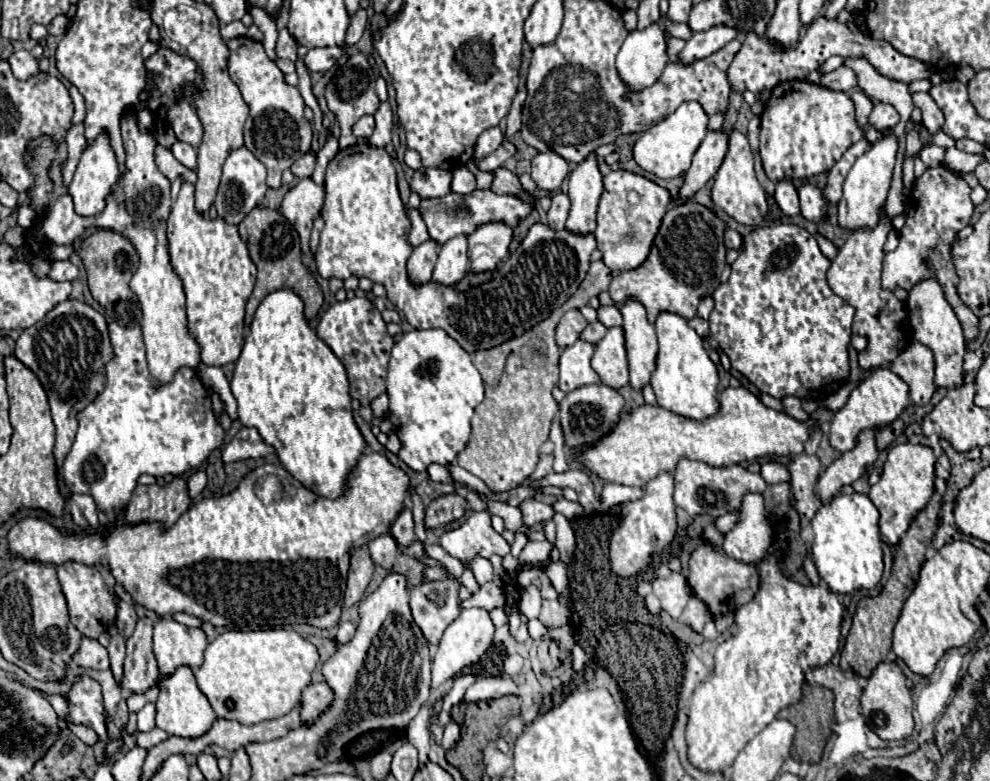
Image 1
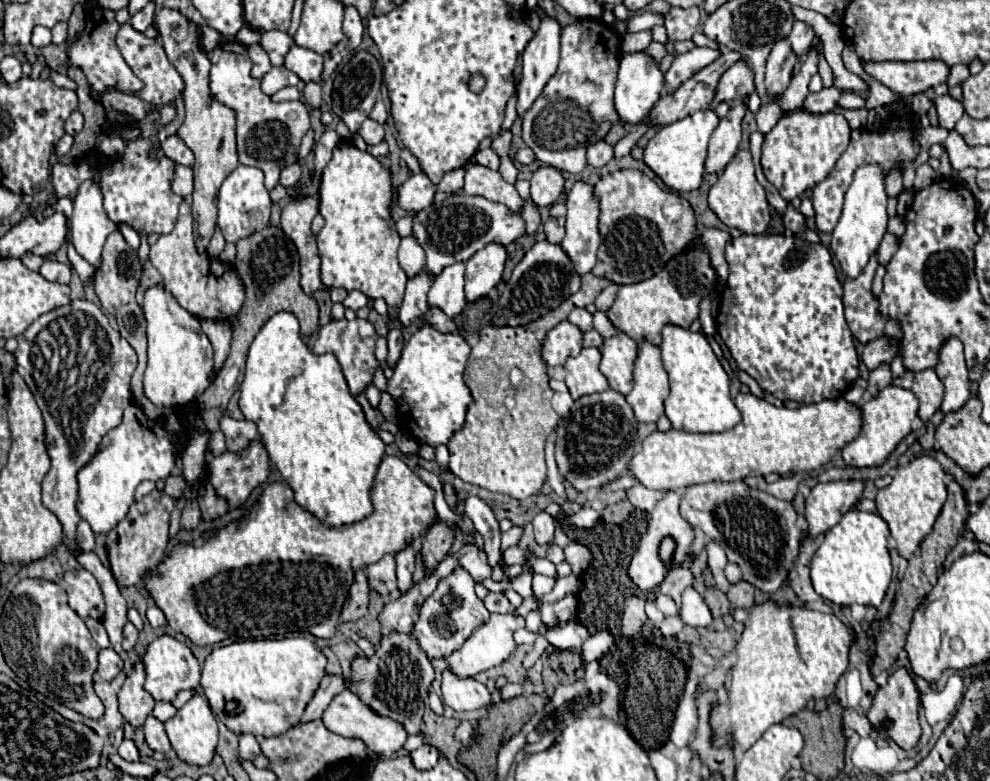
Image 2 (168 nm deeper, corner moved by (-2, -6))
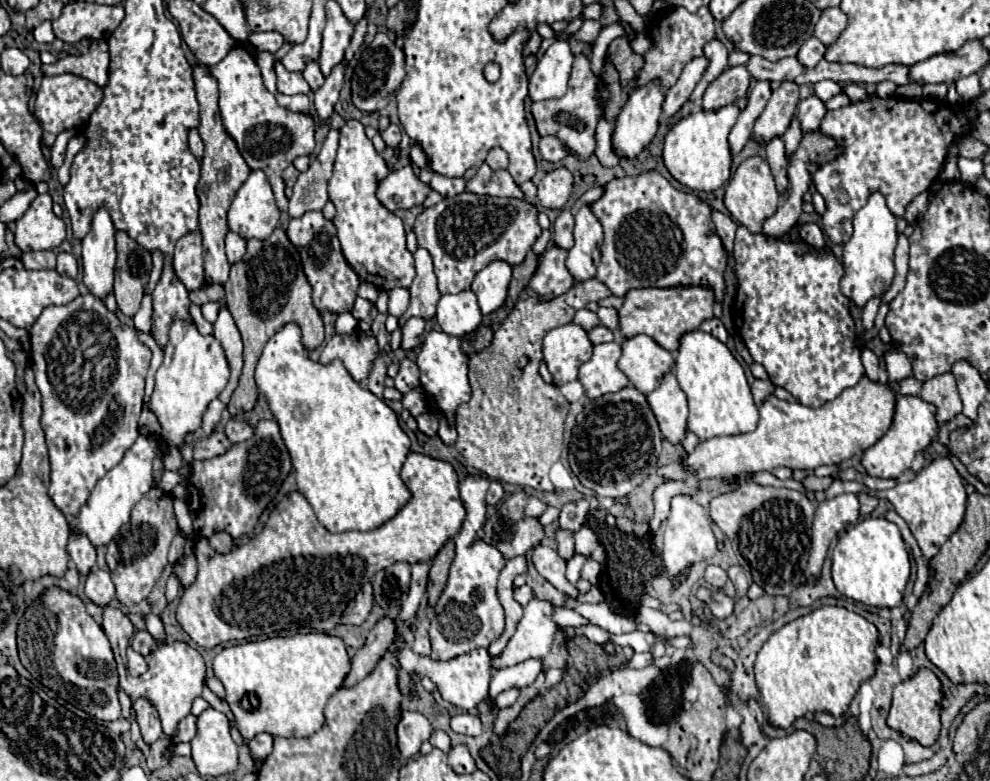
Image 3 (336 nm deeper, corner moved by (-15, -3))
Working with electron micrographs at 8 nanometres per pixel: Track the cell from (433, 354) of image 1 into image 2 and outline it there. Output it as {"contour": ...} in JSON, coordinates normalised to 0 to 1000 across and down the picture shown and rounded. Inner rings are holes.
{"contour":[[[435,417],[423,420],[407,443],[391,502],[401,515],[401,530],[419,540],[417,558],[421,566],[441,574],[470,545],[470,533],[478,515],[476,499],[468,487],[474,453],[476,446],[466,428],[445,428]]]}

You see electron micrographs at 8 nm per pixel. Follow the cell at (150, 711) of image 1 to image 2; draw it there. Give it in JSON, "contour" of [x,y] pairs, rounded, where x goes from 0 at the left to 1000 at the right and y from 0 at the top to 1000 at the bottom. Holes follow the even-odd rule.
{"contour":[[[159,899],[157,901],[157,907],[155,907],[155,912],[153,912],[153,917],[157,917],[159,922],[163,922],[163,924],[167,924],[169,919],[173,919],[173,917],[177,917],[177,907],[175,907],[175,901],[171,901],[171,899]]]}

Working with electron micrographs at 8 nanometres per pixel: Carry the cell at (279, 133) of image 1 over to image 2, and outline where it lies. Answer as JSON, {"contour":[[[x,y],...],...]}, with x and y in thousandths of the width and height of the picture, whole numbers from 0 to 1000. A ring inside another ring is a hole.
{"contour":[[[227,54],[217,59],[217,64],[211,69],[215,87],[213,87],[213,118],[215,123],[235,138],[239,143],[239,195],[241,195],[241,207],[247,213],[258,213],[268,220],[268,238],[274,243],[282,233],[282,223],[288,213],[296,210],[302,205],[302,187],[304,177],[312,166],[312,138],[304,128],[294,128],[294,131],[276,131],[270,120],[264,115],[264,100],[254,100],[254,74],[249,69],[249,59],[243,54]]]}

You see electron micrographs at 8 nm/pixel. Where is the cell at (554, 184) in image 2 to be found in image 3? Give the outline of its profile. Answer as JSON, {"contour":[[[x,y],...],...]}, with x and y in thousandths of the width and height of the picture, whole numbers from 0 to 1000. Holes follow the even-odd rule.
{"contour":[[[564,214],[556,219],[543,237],[545,262],[552,268],[568,268],[578,247],[578,224],[574,216]]]}

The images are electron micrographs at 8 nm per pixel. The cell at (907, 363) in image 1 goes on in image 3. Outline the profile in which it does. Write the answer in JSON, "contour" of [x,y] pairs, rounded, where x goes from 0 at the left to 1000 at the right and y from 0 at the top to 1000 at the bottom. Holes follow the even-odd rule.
{"contour":[[[952,478],[952,480],[935,488],[931,493],[929,508],[933,513],[945,519],[945,524],[947,524],[945,536],[949,544],[964,536],[972,526],[972,513],[968,508],[966,485],[962,478]]]}

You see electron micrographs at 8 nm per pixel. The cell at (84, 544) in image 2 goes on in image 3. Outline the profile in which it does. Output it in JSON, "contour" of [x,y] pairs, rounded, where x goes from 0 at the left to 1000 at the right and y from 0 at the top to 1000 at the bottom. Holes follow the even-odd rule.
{"contour":[[[73,685],[67,706],[81,736],[89,736],[89,731],[97,723],[97,703],[85,685]]]}

